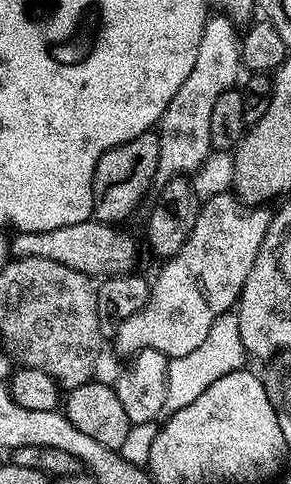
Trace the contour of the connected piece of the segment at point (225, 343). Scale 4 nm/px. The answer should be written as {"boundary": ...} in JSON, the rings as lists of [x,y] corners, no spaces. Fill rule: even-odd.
{"boundary":[[[231,311],[220,315],[212,328],[208,330],[208,336],[200,347],[188,351],[188,355],[172,357],[168,360],[168,395],[164,395],[164,407],[162,417],[167,418],[176,415],[180,407],[188,407],[188,403],[194,402],[203,391],[208,391],[216,379],[224,379],[224,375],[232,375],[237,369],[243,368],[248,361],[248,354],[244,343],[240,339],[240,323],[237,312]]]}

